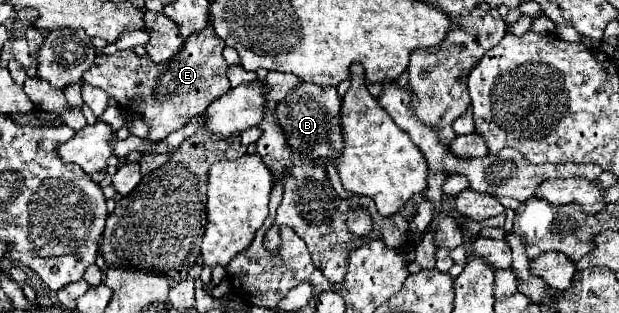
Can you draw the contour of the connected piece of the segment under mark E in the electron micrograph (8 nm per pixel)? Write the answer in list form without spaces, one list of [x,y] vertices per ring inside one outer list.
[[[204,27],[202,31],[190,35],[184,41],[180,55],[170,61],[154,63],[148,55],[138,57],[132,49],[116,51],[114,55],[98,55],[92,67],[84,73],[82,81],[100,87],[118,101],[124,113],[140,115],[150,125],[150,141],[160,141],[168,133],[182,129],[188,119],[206,111],[210,101],[218,99],[230,89],[226,69],[228,63],[222,57],[224,43],[214,35],[214,27]]]

